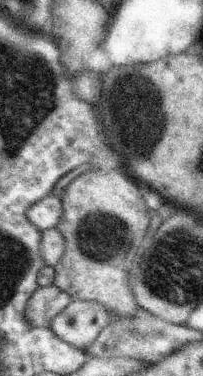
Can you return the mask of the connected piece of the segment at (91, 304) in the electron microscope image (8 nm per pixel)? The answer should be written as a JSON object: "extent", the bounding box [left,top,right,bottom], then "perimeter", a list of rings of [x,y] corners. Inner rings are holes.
{"extent":[50,301,111,352],"perimeter":[[[70,301],[52,320],[50,328],[54,334],[73,347],[87,352],[111,316],[106,308],[94,301]]]}

